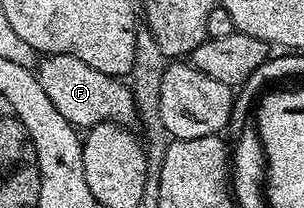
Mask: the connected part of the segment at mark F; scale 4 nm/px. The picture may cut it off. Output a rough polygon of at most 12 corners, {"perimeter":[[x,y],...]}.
{"perimeter":[[74,55],[38,61],[38,80],[77,130],[137,120],[131,88]]}

